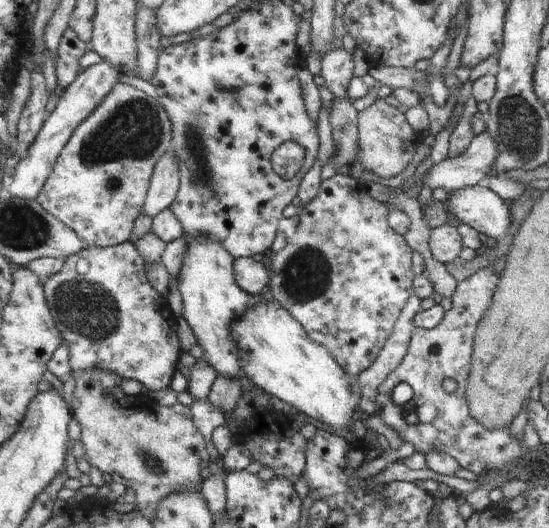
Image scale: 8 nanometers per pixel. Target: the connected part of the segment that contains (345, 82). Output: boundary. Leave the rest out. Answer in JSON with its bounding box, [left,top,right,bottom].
[319,48,353,98]

